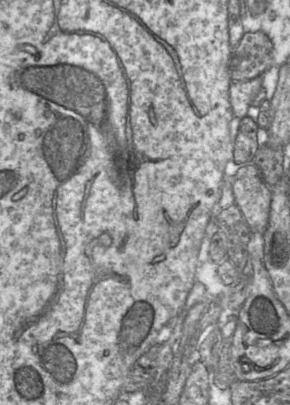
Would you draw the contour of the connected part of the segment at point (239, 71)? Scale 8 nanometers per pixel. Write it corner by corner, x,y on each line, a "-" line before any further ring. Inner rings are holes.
262,31
245,32
238,45
232,49
229,61
229,73
232,81
247,81
261,76
274,64
273,44

